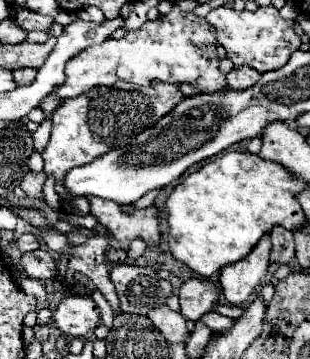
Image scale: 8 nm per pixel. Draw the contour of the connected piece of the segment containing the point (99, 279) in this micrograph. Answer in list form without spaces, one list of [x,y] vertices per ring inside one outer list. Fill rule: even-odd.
[[[92,232],[84,244],[80,246],[70,246],[68,254],[68,270],[80,270],[86,274],[94,286],[104,294],[104,298],[110,302],[112,312],[118,316],[122,314],[118,310],[118,294],[114,290],[114,284],[108,278],[108,268],[106,268],[106,252],[110,248],[110,236],[106,232]]]

